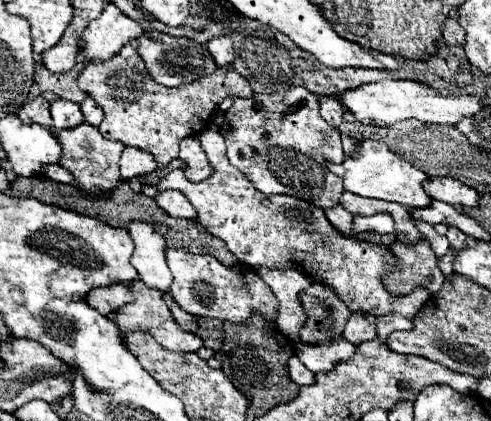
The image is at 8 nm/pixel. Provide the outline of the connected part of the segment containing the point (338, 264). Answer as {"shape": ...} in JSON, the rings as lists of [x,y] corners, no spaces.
{"shape":[[[203,130],[199,134],[199,142],[203,144],[215,172],[207,180],[193,184],[187,182],[181,170],[171,170],[169,176],[157,184],[157,190],[171,188],[183,192],[197,210],[197,222],[213,236],[225,240],[227,248],[239,262],[253,268],[291,268],[305,276],[319,274],[333,286],[351,312],[369,312],[373,316],[397,312],[405,318],[415,318],[421,306],[429,300],[429,292],[425,288],[415,288],[413,294],[401,298],[383,288],[381,274],[389,272],[397,262],[385,246],[359,242],[339,234],[325,218],[325,212],[305,200],[291,196],[263,196],[255,190],[253,184],[229,164],[225,138],[217,130]]]}

